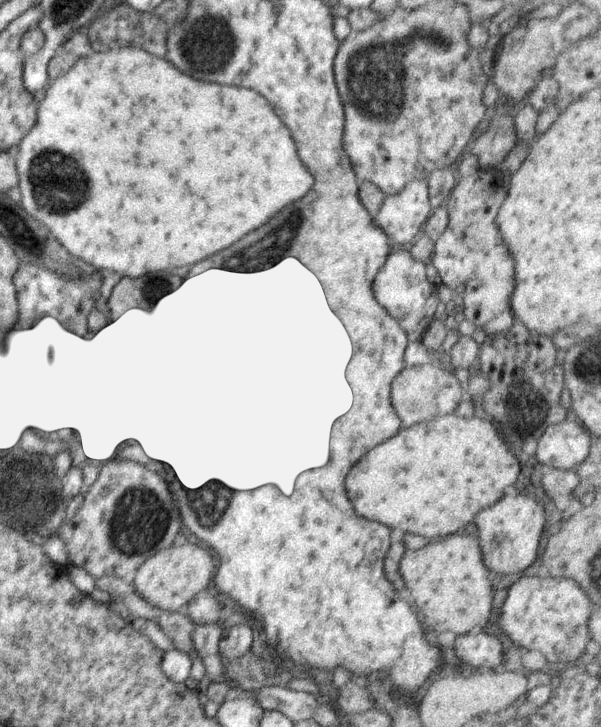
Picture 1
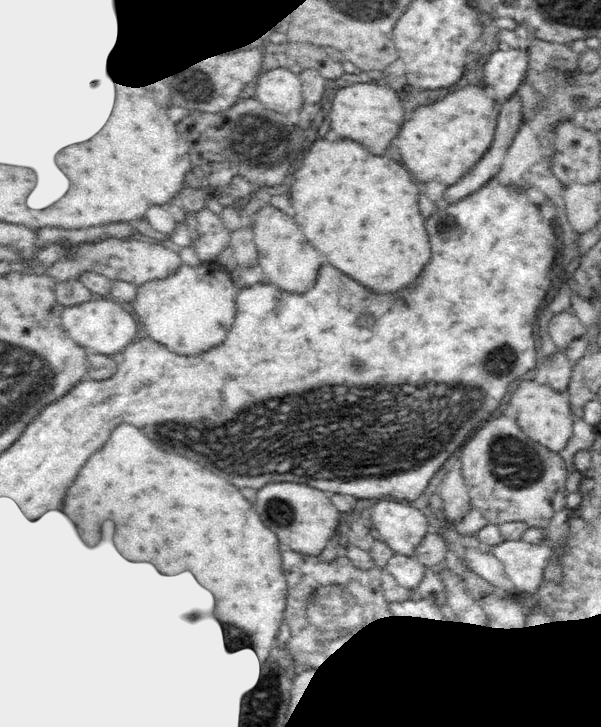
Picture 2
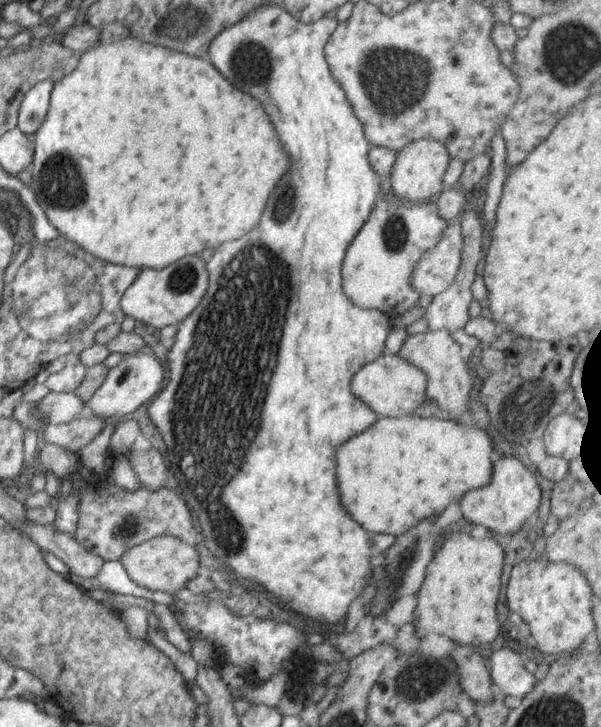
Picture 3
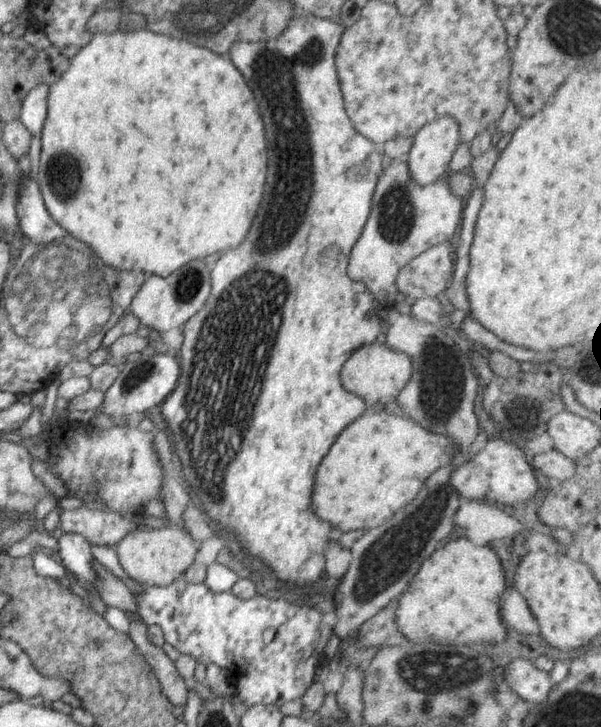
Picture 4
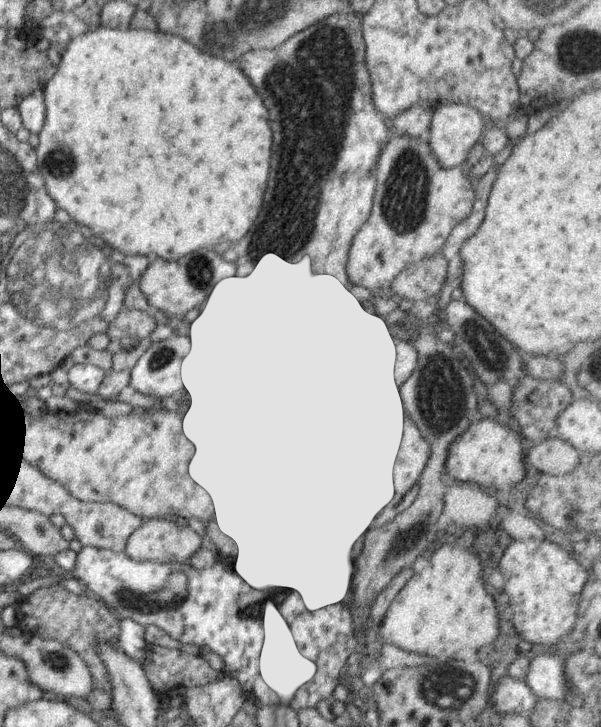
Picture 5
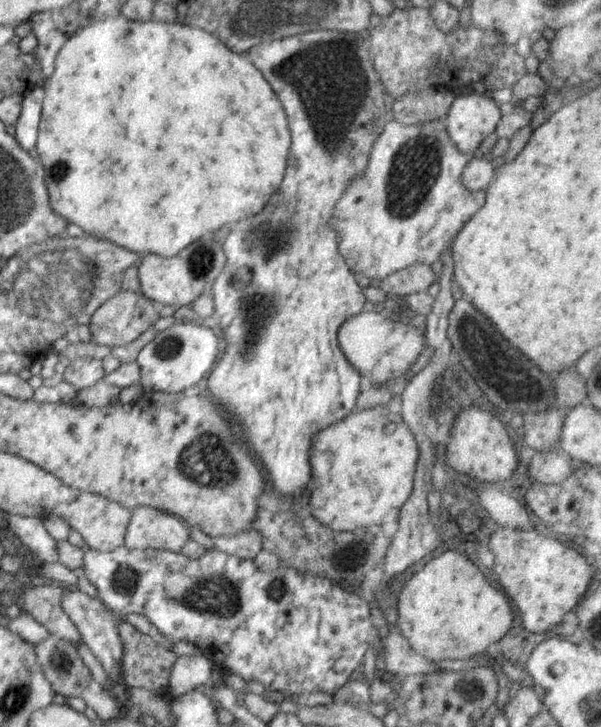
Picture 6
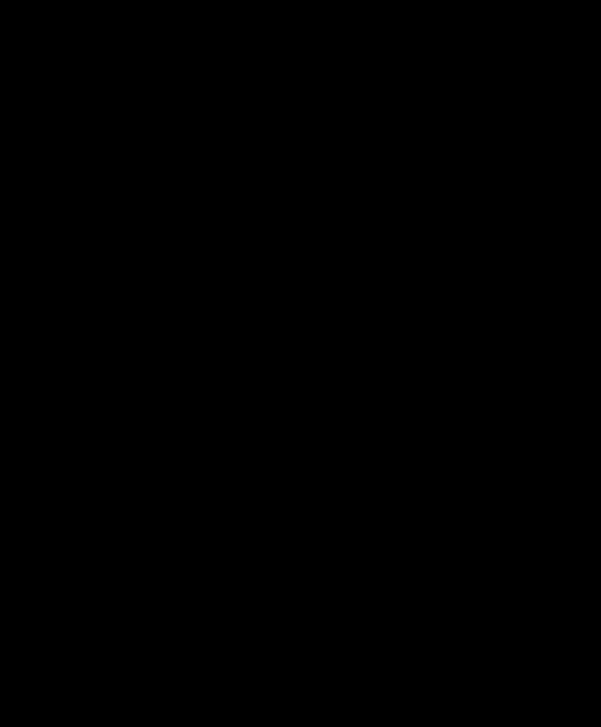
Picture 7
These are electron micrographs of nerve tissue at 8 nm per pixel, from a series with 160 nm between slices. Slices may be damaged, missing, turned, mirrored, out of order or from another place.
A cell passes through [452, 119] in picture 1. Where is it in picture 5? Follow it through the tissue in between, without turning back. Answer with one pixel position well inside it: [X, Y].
[465, 57]

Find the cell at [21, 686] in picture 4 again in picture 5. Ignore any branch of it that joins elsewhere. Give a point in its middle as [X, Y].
[56, 667]

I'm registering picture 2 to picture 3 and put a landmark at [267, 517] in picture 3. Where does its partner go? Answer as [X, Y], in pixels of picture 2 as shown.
[456, 345]

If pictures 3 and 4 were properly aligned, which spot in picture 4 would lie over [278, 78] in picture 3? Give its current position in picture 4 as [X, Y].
[278, 78]

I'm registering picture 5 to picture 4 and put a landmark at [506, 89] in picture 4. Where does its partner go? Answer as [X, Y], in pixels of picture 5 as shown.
[504, 105]

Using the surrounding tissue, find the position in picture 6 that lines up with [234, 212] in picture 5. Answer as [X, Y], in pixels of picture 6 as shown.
[233, 205]

